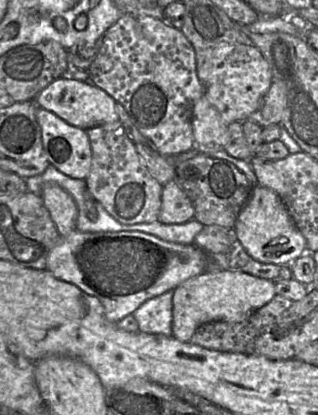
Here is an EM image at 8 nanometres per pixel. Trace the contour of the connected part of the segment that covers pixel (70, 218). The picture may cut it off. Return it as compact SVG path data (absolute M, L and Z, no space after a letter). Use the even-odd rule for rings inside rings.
M46 183L42 187L40 195L59 235L63 237L74 230L78 209L71 194L55 183Z

